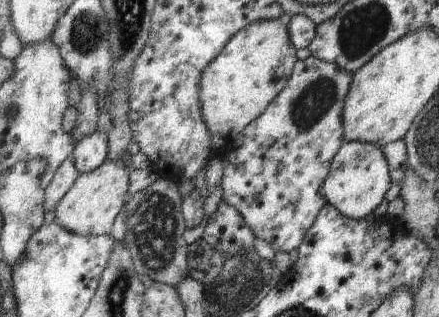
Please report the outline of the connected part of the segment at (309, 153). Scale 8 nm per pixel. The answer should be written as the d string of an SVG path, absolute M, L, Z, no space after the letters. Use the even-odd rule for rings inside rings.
M314 56L297 60L286 87L278 93L258 119L240 132L234 145L225 151L225 167L221 179L222 199L235 207L255 237L264 239L275 252L289 253L296 249L322 207L327 204L321 189L328 177L332 160L344 142L342 110L352 78L353 74L346 73L332 62L322 61Z

